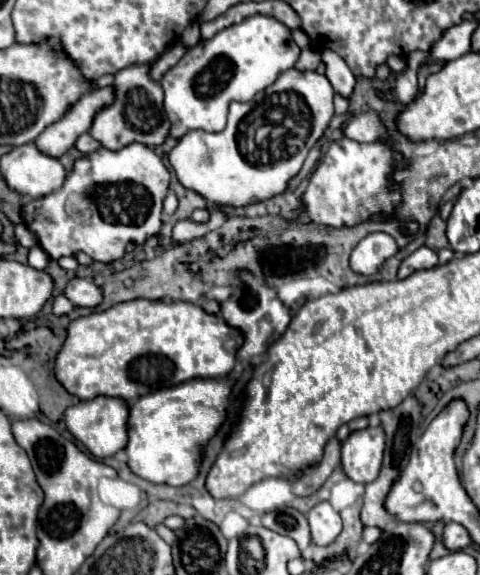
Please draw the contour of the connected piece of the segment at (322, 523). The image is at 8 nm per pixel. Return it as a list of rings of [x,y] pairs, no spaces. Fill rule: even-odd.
[[[330,502],[316,504],[308,514],[308,524],[312,532],[312,542],[316,546],[328,546],[336,540],[336,536],[342,532],[342,518],[340,514],[330,506]]]

